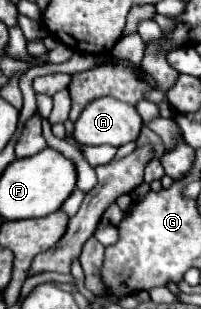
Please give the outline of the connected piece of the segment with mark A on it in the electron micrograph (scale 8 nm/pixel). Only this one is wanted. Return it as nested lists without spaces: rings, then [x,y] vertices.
[[[98,98],[90,102],[78,122],[72,138],[80,144],[122,146],[136,142],[142,130],[142,118],[134,106],[126,106],[114,98]]]

